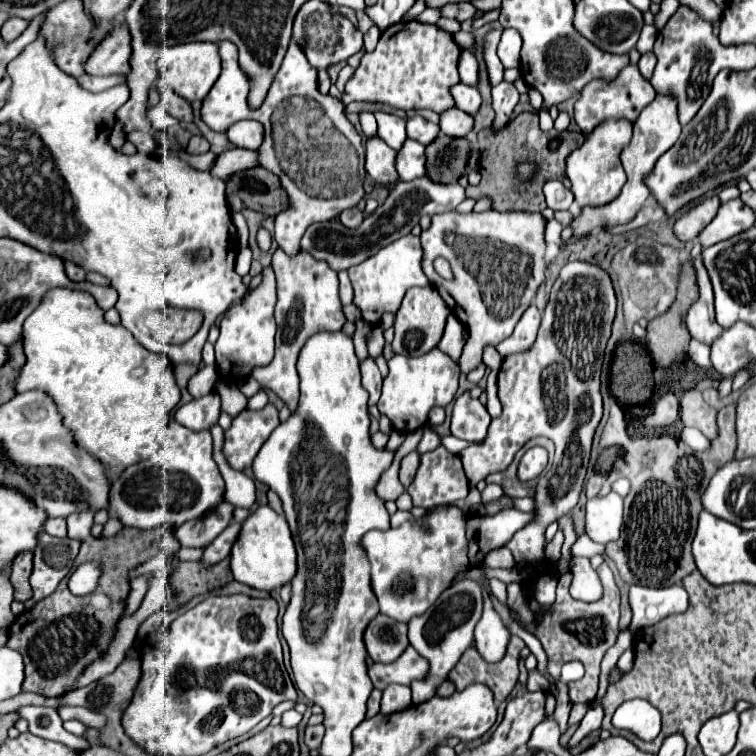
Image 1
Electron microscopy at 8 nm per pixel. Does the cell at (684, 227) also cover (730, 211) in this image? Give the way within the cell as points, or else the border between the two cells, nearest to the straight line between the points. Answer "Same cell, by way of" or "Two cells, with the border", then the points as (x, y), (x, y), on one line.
Two cells, with the border (696, 241), (700, 231), (714, 219), (716, 213), (720, 210), (721, 202)

